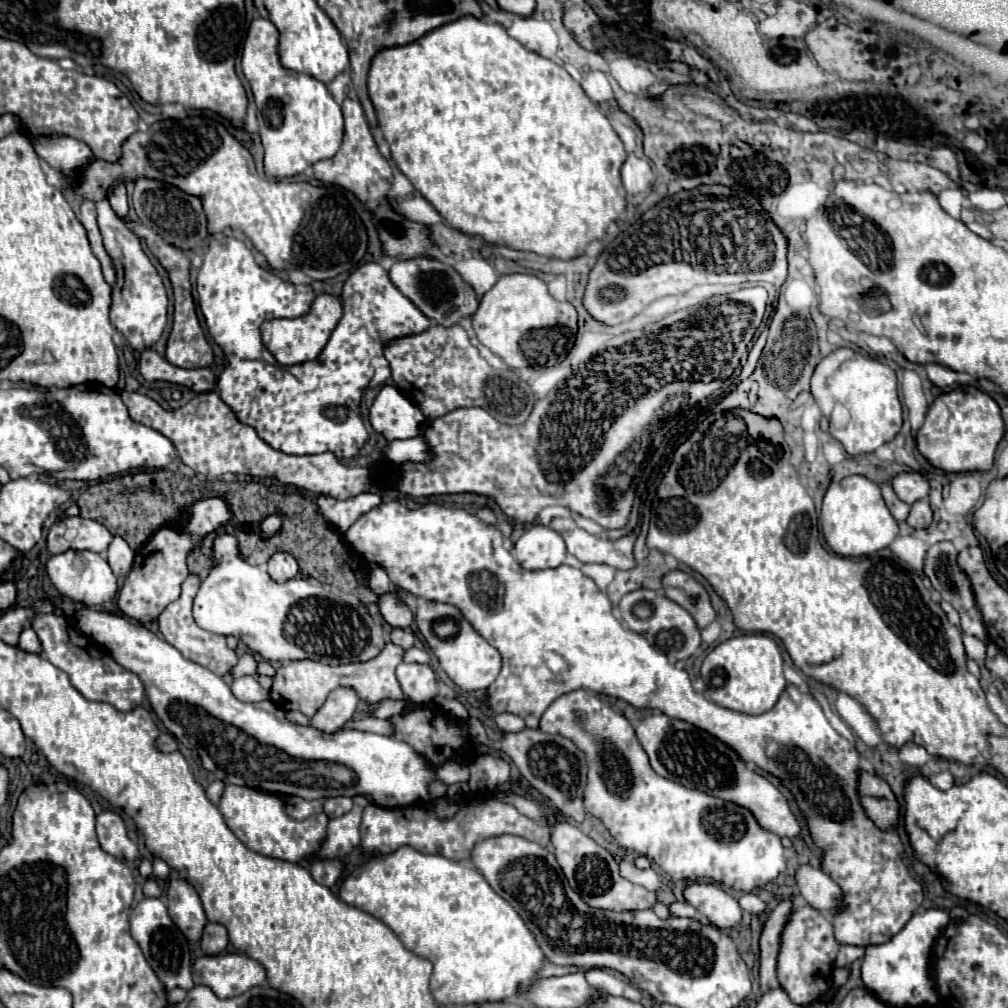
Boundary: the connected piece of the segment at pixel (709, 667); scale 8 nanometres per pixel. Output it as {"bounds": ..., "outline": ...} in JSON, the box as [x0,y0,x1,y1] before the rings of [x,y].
{"bounds":[700,633,786,715],"outline":[[[746,633],[716,645],[704,659],[700,675],[706,683],[706,693],[714,703],[732,711],[760,715],[770,711],[786,689],[782,665],[780,647],[772,637],[764,633]]]}

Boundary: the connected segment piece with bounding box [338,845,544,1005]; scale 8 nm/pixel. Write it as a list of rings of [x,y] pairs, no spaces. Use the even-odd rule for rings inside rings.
[[[404,845],[390,855],[358,865],[340,883],[338,897],[344,903],[358,907],[386,923],[400,937],[408,951],[434,963],[430,991],[440,1005],[486,1003],[514,997],[516,987],[530,985],[534,981],[534,973],[544,963],[544,955],[534,935],[524,925],[520,915],[510,907],[510,903],[496,895],[474,867],[442,855],[426,855]]]

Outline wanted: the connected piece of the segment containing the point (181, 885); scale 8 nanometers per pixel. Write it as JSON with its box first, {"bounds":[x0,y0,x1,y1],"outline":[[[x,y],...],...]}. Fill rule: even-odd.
{"bounds":[168,877,206,941],"outline":[[[180,877],[170,879],[168,887],[168,913],[174,919],[176,927],[190,939],[198,941],[202,929],[206,925],[206,915],[202,909],[202,901],[196,889]]]}

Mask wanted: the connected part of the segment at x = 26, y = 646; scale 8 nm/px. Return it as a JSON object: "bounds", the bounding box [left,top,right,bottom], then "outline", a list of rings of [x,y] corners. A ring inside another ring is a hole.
{"bounds":[18,627,42,653],"outline":[[[30,627],[22,629],[20,639],[18,639],[18,647],[20,647],[20,649],[24,649],[24,651],[28,651],[28,653],[40,653],[40,651],[42,651],[42,649],[40,649],[40,643],[38,643],[38,637],[36,637],[36,633],[34,633]]]}

